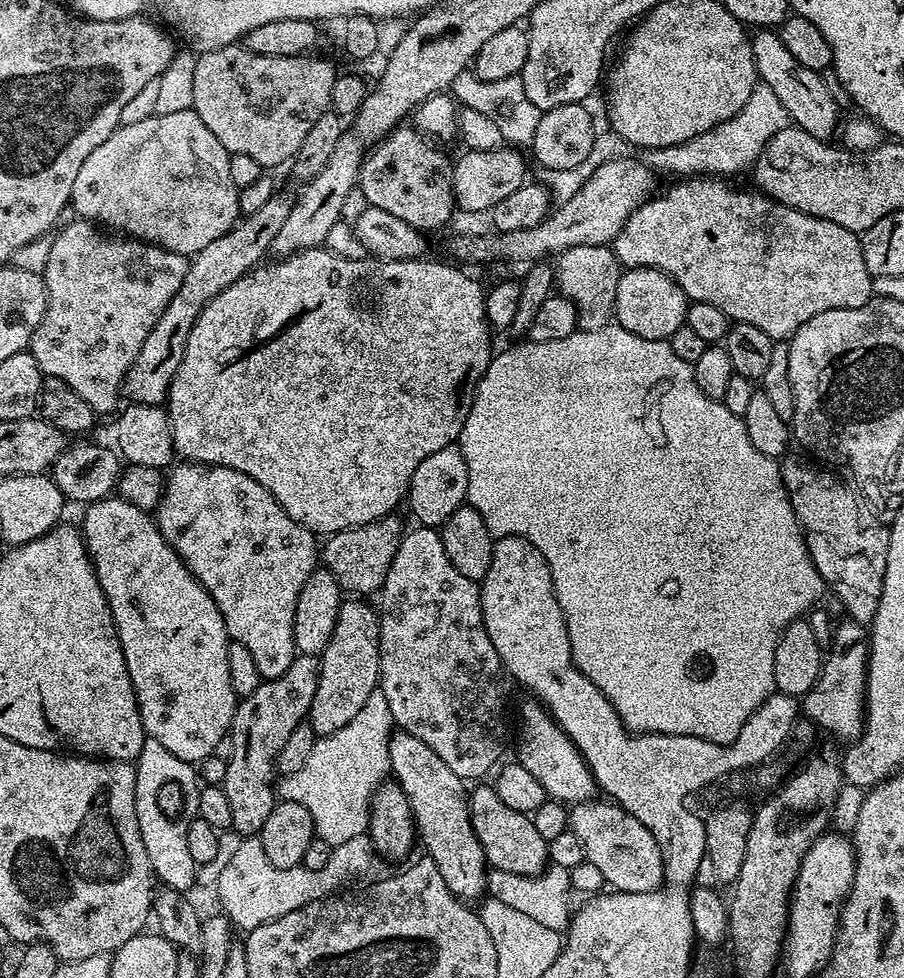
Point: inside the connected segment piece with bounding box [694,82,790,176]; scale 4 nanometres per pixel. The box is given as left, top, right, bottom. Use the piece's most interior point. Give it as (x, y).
(734, 145)

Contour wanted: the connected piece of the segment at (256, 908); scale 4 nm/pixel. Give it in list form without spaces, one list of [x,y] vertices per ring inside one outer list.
[[[365,834],[333,848],[330,862],[326,862],[322,870],[306,870],[302,866],[278,870],[278,866],[266,859],[259,838],[244,838],[238,850],[234,850],[230,862],[226,862],[222,874],[218,874],[214,895],[220,899],[219,911],[239,931],[241,928],[241,933],[247,934],[266,922],[274,922],[274,918],[282,918],[282,914],[290,914],[310,902],[339,893],[347,880],[358,879],[375,860],[378,860],[377,850],[372,845],[371,835]]]

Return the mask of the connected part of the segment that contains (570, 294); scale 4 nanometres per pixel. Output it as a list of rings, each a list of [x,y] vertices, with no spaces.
[[[576,246],[561,253],[554,266],[554,282],[557,291],[577,309],[577,327],[581,331],[607,327],[616,305],[617,286],[622,265],[615,251],[608,246]]]

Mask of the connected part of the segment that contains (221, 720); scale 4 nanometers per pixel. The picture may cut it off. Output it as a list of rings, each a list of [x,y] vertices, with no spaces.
[[[119,498],[95,500],[94,503],[87,505],[83,512],[82,535],[84,545],[88,548],[88,556],[92,559],[92,568],[96,571],[96,577],[102,586],[102,594],[106,594],[106,602],[110,606],[110,614],[114,618],[116,637],[120,639],[122,654],[126,658],[126,670],[130,670],[130,682],[134,686],[136,705],[140,711],[142,726],[147,739],[162,742],[162,746],[166,746],[166,750],[170,750],[170,754],[182,758],[190,765],[199,765],[217,751],[216,747],[223,740],[225,743],[238,703],[238,697],[234,694],[234,686],[230,686],[230,666],[226,662],[226,650],[230,643],[230,637],[226,626],[222,622],[222,614],[218,610],[218,606],[211,594],[197,582],[190,574],[188,567],[182,562],[182,558],[178,558],[175,550],[162,538],[155,519],[149,513],[143,512],[138,506],[134,506],[130,502]]]

